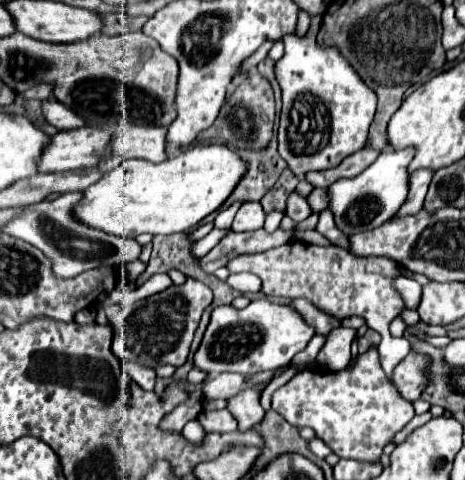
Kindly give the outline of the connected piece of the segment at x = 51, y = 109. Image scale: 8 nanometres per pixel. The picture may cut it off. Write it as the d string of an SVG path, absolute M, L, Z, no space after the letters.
M49 100L43 104L43 116L57 130L75 130L85 124L77 114L73 114L73 110L65 108L61 102L55 102L55 100Z

